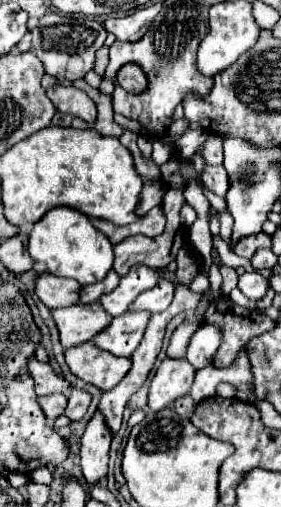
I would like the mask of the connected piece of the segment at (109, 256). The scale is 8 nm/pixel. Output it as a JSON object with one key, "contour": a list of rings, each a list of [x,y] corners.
{"contour":[[[64,206],[48,210],[34,224],[34,228],[30,232],[30,240],[28,240],[28,254],[36,262],[46,264],[50,274],[74,278],[82,286],[104,280],[114,262],[110,240],[92,226],[92,222],[86,214],[72,210],[72,208],[64,208]]]}

